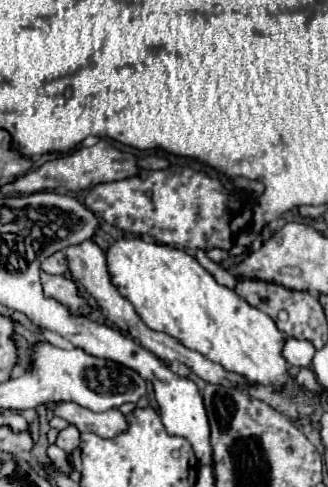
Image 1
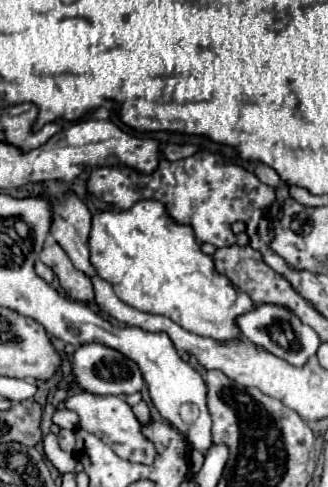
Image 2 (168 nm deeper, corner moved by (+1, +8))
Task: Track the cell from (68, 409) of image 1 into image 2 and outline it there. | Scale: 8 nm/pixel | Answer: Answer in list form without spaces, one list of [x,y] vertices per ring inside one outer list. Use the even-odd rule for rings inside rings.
[[[79,392],[65,400],[65,408],[75,410],[79,414],[79,426],[99,436],[107,446],[113,448],[117,456],[141,464],[151,464],[155,460],[153,444],[141,434],[141,422],[135,418],[131,406],[121,396],[91,396],[87,392]]]

